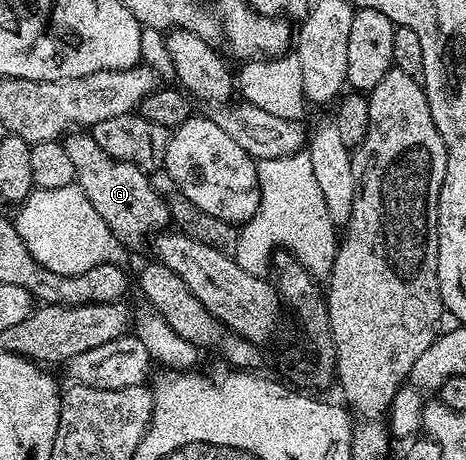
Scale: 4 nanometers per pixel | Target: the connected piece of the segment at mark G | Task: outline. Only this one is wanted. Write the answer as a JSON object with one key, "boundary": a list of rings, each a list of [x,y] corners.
{"boundary":[[[72,131],[62,138],[62,142],[73,162],[79,189],[89,199],[89,203],[93,203],[97,215],[105,219],[109,231],[124,246],[139,245],[147,236],[158,235],[168,228],[171,213],[152,187],[148,174],[133,163],[113,159],[109,151],[103,151],[97,145],[90,132]]]}

